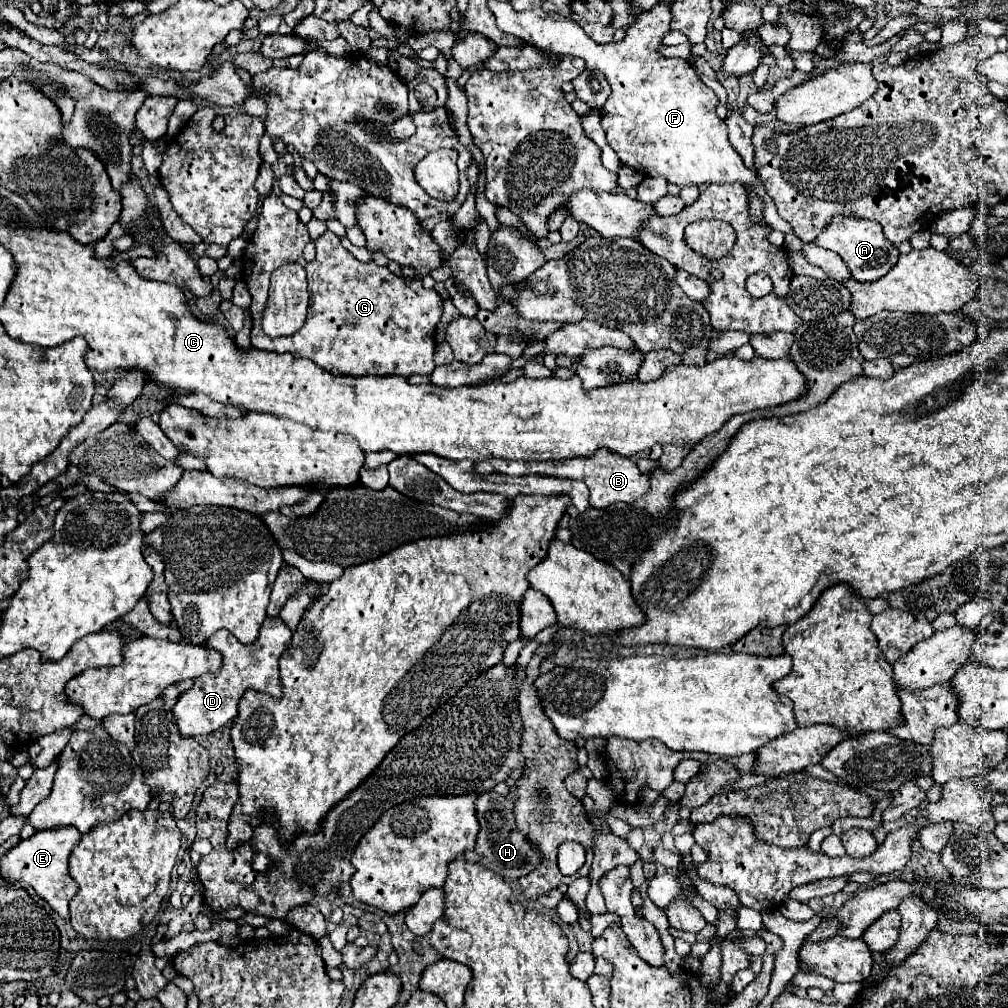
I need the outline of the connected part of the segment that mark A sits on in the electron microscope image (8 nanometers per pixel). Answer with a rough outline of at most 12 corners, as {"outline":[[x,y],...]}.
{"outline":[[835,218],[815,240],[857,282],[883,278],[899,250],[881,224]]}

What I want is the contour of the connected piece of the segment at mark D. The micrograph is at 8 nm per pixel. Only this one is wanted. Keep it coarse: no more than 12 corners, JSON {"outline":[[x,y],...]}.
{"outline":[[267,618],[253,644],[219,630],[217,674],[195,678],[173,708],[179,734],[211,734],[245,690],[281,698],[291,630]]}

